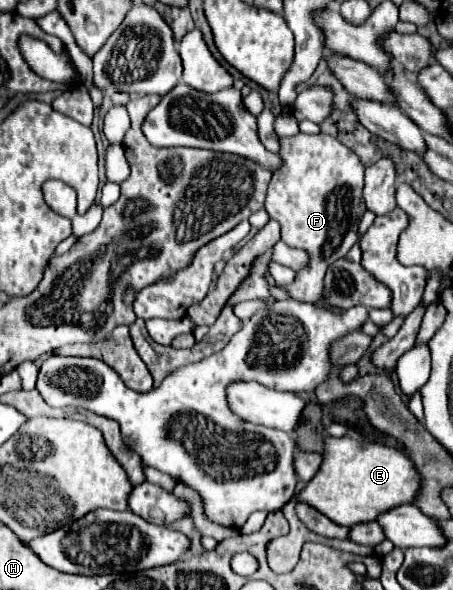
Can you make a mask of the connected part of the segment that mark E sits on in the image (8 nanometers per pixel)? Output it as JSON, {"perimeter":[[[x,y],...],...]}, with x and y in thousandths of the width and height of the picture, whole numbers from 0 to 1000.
{"perimeter":[[[766,736],[757,742],[717,739],[717,769],[709,769],[709,773],[713,773],[713,780],[709,780],[700,803],[651,841],[656,841],[656,851],[669,851],[669,854],[695,861],[700,868],[709,868],[713,875],[722,875],[726,881],[735,881],[748,892],[775,895],[797,885],[819,885],[832,878],[832,871],[841,871],[859,861],[872,861],[881,854],[907,854],[921,841],[925,807],[912,793],[912,783],[903,780],[903,773],[894,773],[894,766],[881,766],[881,763],[845,756],[845,753],[810,749],[784,736]]]}

